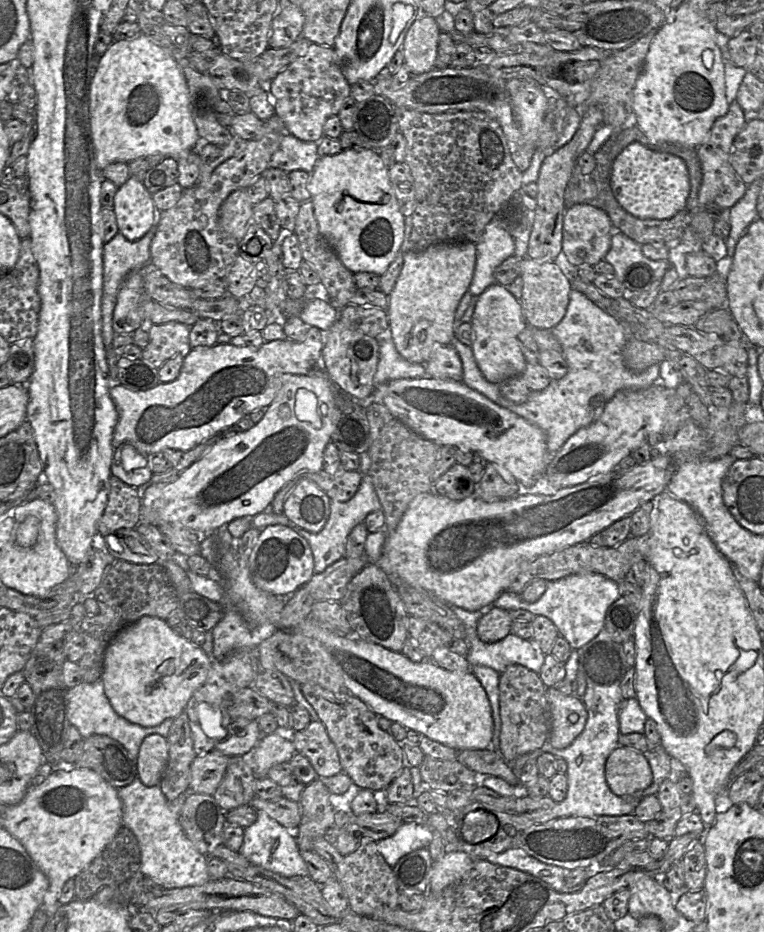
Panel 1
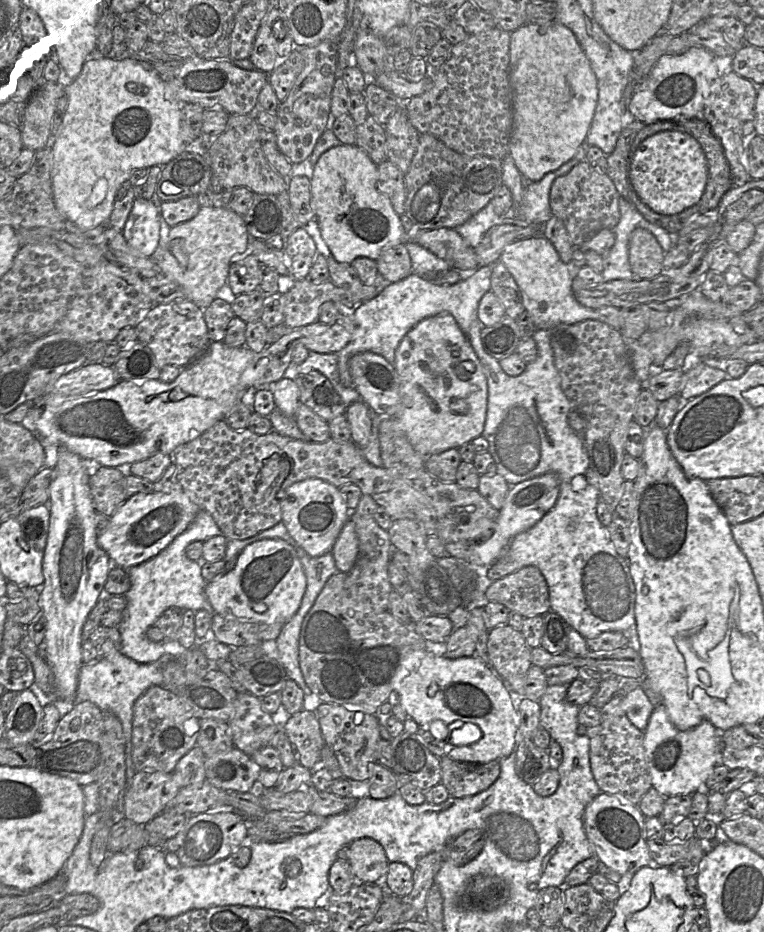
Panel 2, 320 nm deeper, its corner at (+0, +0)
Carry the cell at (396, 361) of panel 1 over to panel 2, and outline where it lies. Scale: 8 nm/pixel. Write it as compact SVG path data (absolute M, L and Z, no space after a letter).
M494 264L478 267L453 285L437 285L411 273L396 283L391 283L378 296L363 303L354 313L355 332L348 344L338 352L339 380L344 387L353 387L349 371L352 356L372 352L394 364L395 352L404 336L420 321L440 313L451 314L468 338L477 356L483 348L482 323L478 318L480 300L491 289Z

